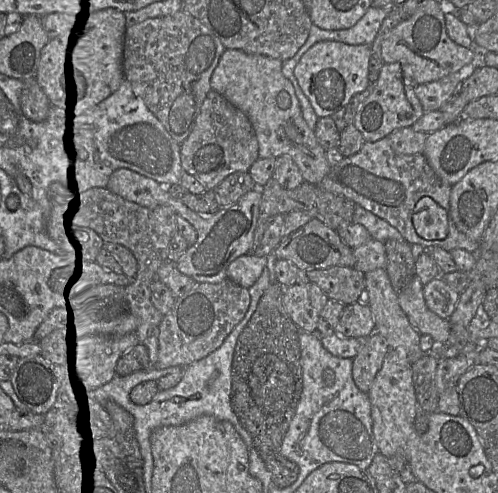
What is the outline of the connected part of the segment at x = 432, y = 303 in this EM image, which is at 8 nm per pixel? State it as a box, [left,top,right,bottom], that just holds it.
[423,275,459,320]

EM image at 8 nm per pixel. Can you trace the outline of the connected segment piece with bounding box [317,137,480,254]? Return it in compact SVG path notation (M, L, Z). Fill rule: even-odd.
M388 137L374 142L365 141L357 153L344 157L341 162L332 166L329 173L317 185L325 191L352 200L356 205L386 220L411 245L420 244L426 249L440 247L450 252L460 248L476 254L479 250L480 242L473 241L460 232L450 216L452 185L436 174L423 153L399 154L392 149ZM427 196L449 212L448 234L443 240L425 240L414 228L412 214L415 205L422 197Z

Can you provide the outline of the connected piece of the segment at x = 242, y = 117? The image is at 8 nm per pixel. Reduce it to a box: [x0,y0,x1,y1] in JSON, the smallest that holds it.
[180,91,259,190]

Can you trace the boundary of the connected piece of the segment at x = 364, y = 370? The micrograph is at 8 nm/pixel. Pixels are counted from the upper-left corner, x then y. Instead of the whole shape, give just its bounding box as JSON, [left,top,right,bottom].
[352,332,389,392]

